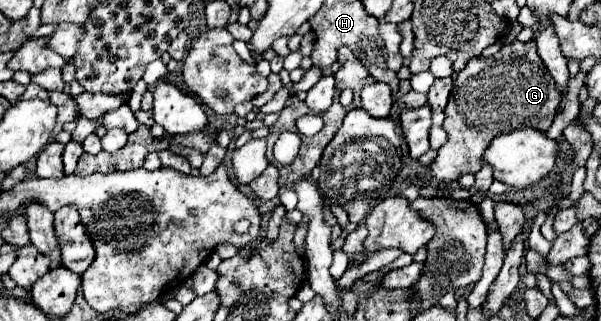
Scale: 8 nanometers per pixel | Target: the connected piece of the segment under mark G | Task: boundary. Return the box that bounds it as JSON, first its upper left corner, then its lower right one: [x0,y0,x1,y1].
[428,42,560,182]

